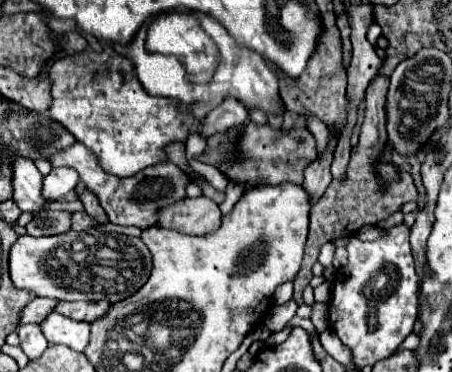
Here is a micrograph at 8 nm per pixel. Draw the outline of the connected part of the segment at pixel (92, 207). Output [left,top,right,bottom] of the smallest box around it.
[78,189,108,221]

